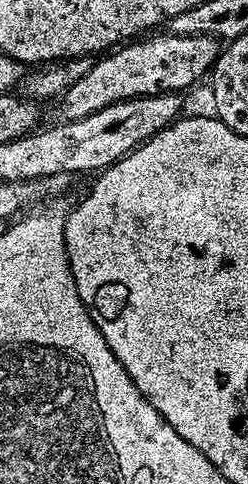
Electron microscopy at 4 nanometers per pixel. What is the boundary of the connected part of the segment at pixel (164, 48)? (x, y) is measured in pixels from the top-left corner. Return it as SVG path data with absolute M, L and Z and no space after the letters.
M170 31L164 33L161 37L147 35L142 39L132 39L104 52L98 60L92 63L89 71L85 71L85 75L81 75L81 79L77 79L77 83L73 83L73 87L64 91L61 100L58 102L58 105L60 104L60 118L63 121L85 119L118 101L128 101L134 97L152 97L158 93L179 93L184 91L183 89L189 88L190 85L197 84L202 77L204 80L210 74L211 68L215 65L215 60L219 57L220 42L209 35L177 35Z

